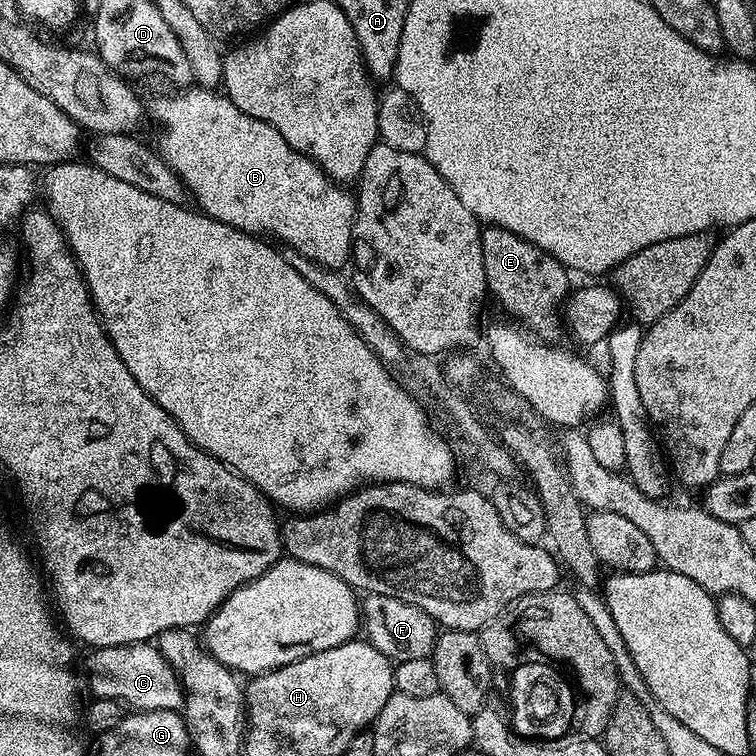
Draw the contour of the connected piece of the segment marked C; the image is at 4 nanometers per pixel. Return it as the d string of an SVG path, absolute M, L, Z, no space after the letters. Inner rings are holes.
M155 643L123 644L97 648L88 660L88 688L98 700L116 700L125 709L137 712L177 711L184 707L180 678L166 662Z

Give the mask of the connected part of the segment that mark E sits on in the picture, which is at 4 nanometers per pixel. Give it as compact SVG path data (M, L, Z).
M485 227L480 233L482 238L482 266L486 270L488 291L505 308L507 315L513 321L519 322L529 333L535 334L545 342L559 341L560 328L562 332L562 305L570 295L568 288L569 269L564 267L558 258L546 254L538 246L526 242L526 238L518 238L518 234L510 234L505 228Z

